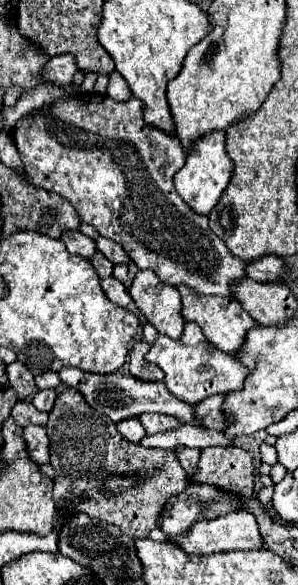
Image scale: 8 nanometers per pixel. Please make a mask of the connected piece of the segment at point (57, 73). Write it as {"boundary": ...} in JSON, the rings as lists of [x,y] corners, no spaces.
{"boundary":[[[57,55],[57,57],[51,57],[51,61],[45,65],[41,73],[45,73],[45,81],[49,81],[49,85],[69,87],[77,71],[79,67],[75,65],[75,59],[71,55]]]}

